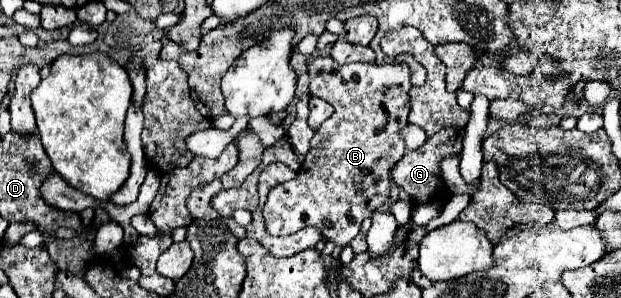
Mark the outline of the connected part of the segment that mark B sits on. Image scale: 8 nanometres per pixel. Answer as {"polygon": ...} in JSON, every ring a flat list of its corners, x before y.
{"polygon":[[330,55,312,57,308,63,310,75,310,95,328,101,334,107,334,115,318,127,312,137,310,151,304,157,302,169,292,181,276,185,268,193,264,205,266,229,272,235,292,235,306,225,318,227,326,241,334,243,332,265,340,265,340,253,350,241,358,235,360,225,366,217,372,217,374,211,390,205,390,171,406,153,402,135,398,133,408,125,410,111,410,69,406,65,378,65,378,63,348,63,340,65]]}

